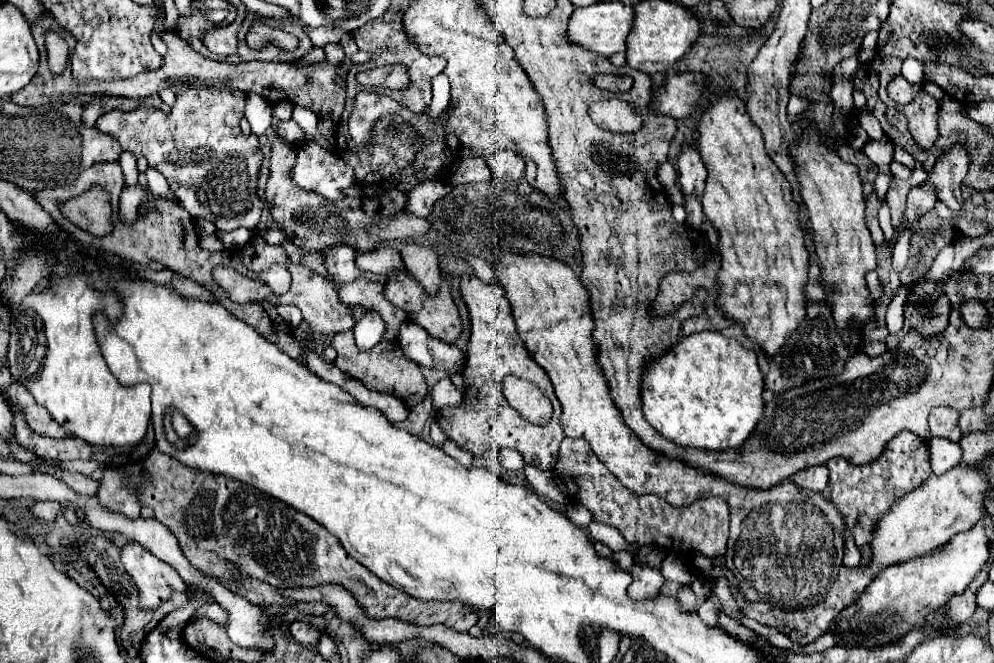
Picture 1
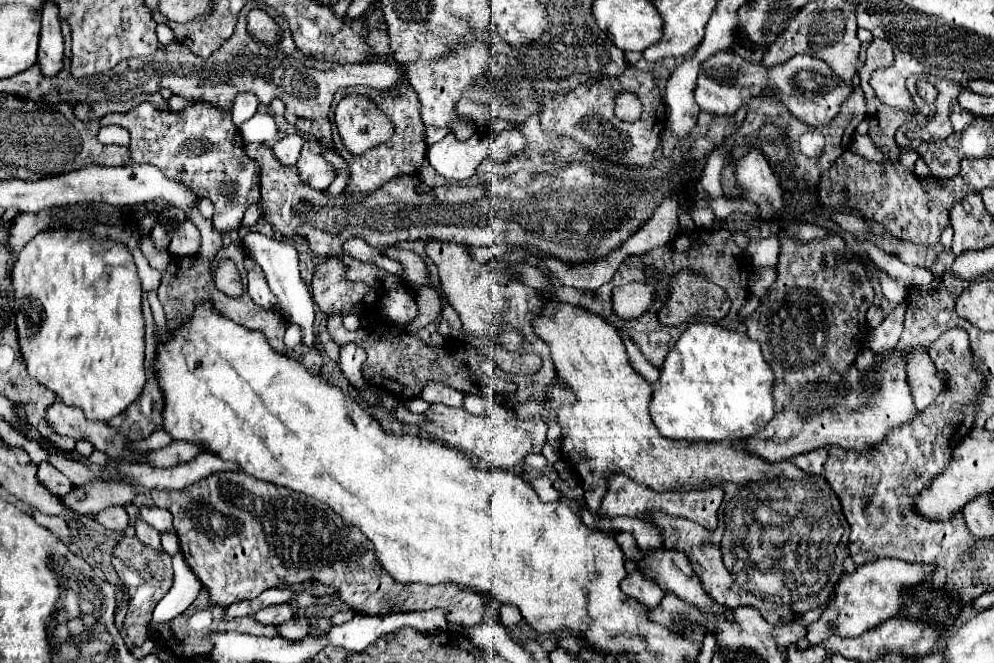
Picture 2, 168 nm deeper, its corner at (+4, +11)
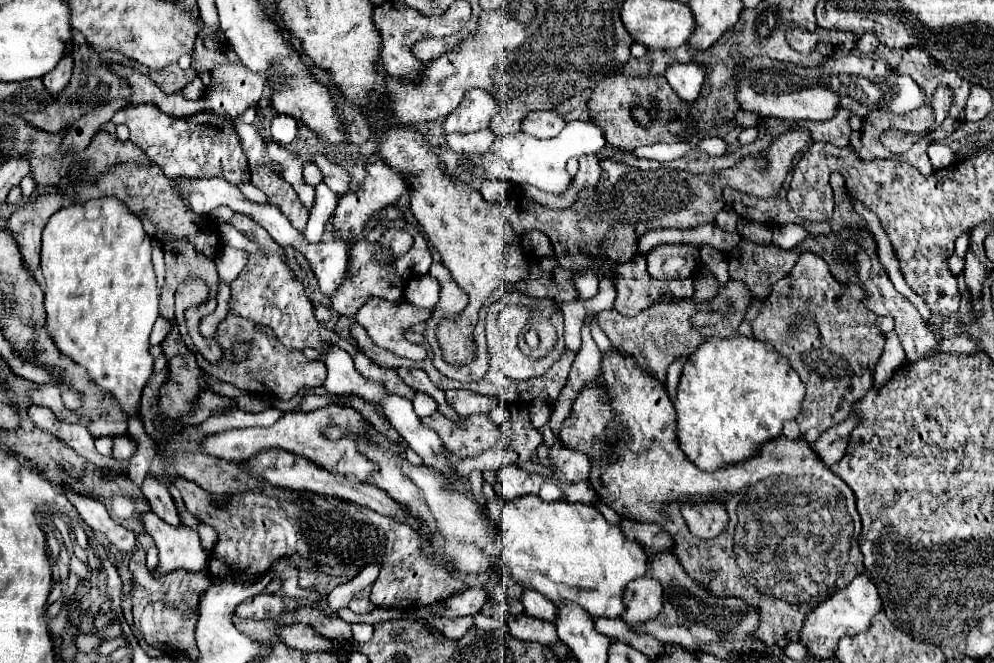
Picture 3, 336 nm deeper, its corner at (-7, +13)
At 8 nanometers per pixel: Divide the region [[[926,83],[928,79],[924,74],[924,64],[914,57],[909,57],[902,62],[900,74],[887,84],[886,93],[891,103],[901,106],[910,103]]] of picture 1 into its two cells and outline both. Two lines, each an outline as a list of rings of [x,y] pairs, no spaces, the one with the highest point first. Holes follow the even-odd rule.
[[[909,57],[902,62],[900,66],[900,74],[909,81],[909,83],[921,83],[924,74],[924,64],[921,61],[914,59],[914,57]]]
[[[903,75],[895,76],[886,87],[886,93],[890,97],[891,103],[897,106],[910,103],[916,93],[918,93],[918,90],[921,90],[928,83],[926,76],[922,77],[922,80],[921,83],[909,83]]]

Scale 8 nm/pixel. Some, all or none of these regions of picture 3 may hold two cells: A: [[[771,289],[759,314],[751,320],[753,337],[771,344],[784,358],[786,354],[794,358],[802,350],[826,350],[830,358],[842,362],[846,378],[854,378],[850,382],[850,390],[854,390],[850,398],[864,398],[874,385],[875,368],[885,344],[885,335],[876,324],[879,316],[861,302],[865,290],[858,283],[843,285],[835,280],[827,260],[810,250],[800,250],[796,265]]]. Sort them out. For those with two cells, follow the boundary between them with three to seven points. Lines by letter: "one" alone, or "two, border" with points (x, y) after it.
A: one

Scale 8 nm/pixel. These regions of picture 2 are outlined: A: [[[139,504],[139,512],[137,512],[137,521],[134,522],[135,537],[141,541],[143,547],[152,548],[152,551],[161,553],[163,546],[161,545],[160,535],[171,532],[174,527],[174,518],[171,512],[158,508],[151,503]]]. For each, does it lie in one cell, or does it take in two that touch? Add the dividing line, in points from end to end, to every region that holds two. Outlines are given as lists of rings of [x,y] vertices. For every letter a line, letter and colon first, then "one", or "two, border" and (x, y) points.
A: two, border (137, 521), (142, 520), (148, 523), (160, 534)

